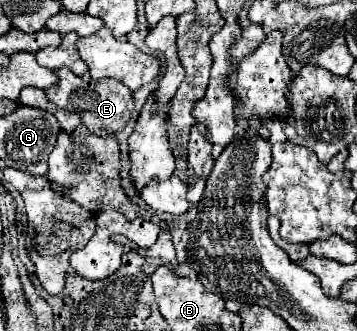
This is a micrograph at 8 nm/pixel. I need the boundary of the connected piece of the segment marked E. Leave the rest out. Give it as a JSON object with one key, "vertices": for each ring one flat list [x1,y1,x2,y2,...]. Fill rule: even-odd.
{"vertices":[[61,67,57,69,57,75,59,75,59,81,51,87,51,89,45,89,45,95,51,103,55,103,57,107,61,109,67,109,67,111,73,111,81,117,83,125,93,133,93,135,99,135,99,137,105,137,105,135,111,135,111,133,117,133,121,131,127,121,131,119,131,107,133,107,133,93,129,87,125,87,123,83,115,81,115,79,101,79,101,81,95,81,91,79,89,75,75,75,73,71,69,71,67,67]]}

